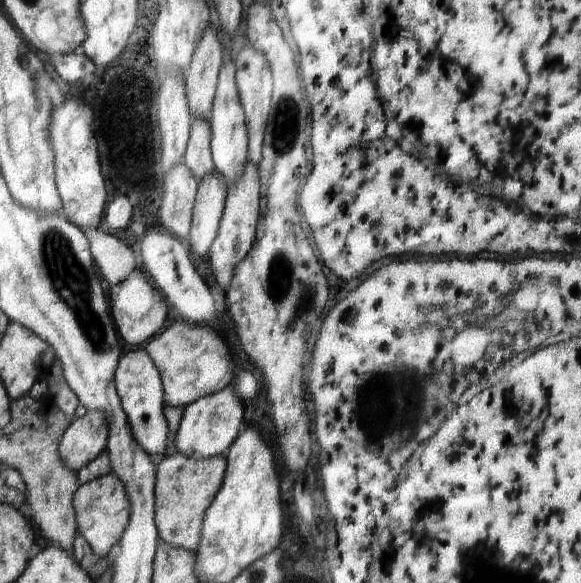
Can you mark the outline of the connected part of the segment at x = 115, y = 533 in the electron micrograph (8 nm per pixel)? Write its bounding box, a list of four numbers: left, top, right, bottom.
[73,472,131,556]

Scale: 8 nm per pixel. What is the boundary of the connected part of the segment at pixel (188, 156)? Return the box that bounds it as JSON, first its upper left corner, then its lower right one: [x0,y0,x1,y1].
[182,117,214,182]

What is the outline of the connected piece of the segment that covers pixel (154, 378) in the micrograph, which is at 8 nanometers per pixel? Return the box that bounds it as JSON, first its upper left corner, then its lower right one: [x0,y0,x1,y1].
[113,349,170,460]

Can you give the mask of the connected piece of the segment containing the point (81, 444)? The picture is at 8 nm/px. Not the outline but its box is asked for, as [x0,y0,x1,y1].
[58,410,109,472]

